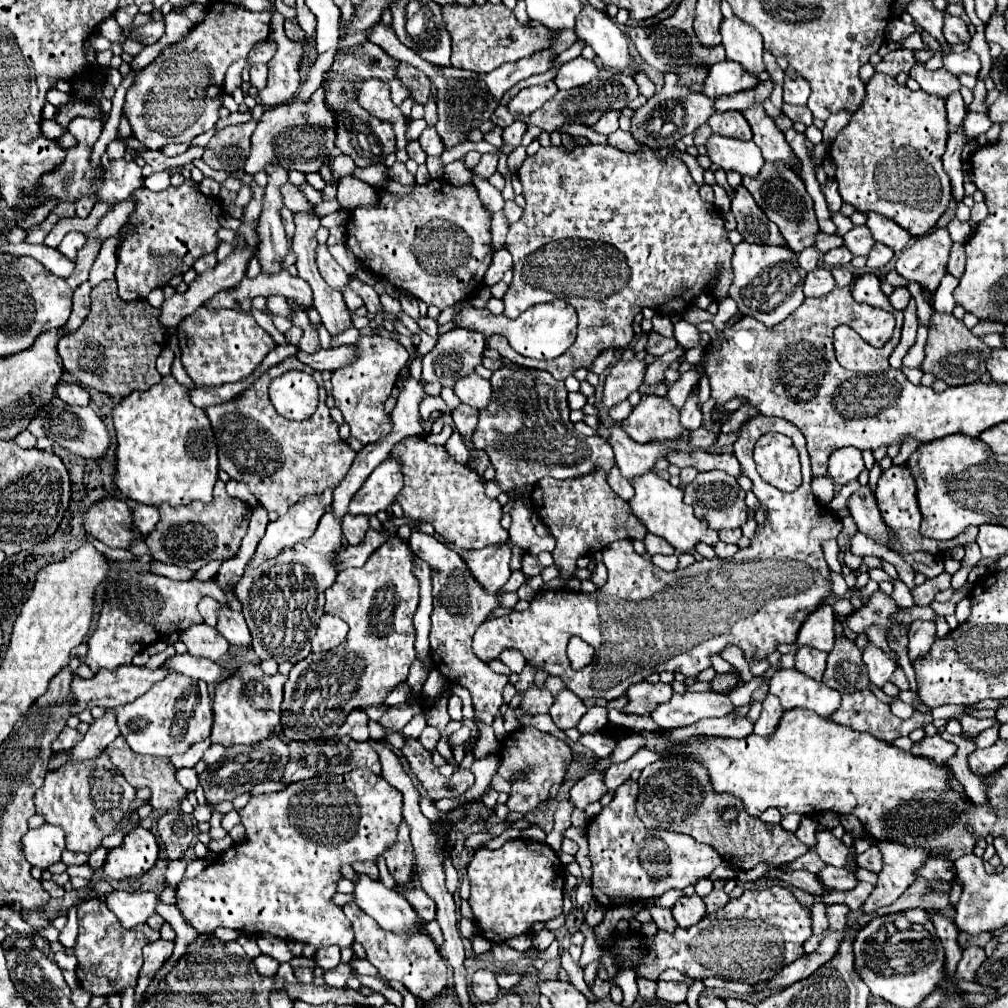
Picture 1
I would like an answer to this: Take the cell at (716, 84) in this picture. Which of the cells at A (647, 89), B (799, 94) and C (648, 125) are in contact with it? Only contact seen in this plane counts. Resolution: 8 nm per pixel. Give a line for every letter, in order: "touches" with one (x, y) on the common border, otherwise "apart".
A: apart
B: apart
C: touches (707, 95)

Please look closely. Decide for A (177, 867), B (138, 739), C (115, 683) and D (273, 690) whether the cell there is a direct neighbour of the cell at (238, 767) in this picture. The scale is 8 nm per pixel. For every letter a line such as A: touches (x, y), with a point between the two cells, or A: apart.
A: apart
B: apart
C: apart
D: touches (247, 745)

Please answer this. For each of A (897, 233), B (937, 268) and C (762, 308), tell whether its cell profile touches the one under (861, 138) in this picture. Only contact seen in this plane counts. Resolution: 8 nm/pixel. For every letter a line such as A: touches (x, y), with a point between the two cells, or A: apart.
A: touches (892, 221)
B: touches (923, 235)
C: apart

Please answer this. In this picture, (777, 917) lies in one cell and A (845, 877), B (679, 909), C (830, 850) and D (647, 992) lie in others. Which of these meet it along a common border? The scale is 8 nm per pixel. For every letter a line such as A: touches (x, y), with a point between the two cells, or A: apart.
A: apart
B: touches (692, 925)
C: apart
D: touches (646, 978)

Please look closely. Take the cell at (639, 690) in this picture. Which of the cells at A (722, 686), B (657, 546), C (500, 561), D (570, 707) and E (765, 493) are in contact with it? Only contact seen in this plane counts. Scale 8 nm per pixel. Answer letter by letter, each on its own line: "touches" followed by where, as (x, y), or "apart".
A: apart
B: apart
C: apart
D: apart
E: touches (632, 684)

